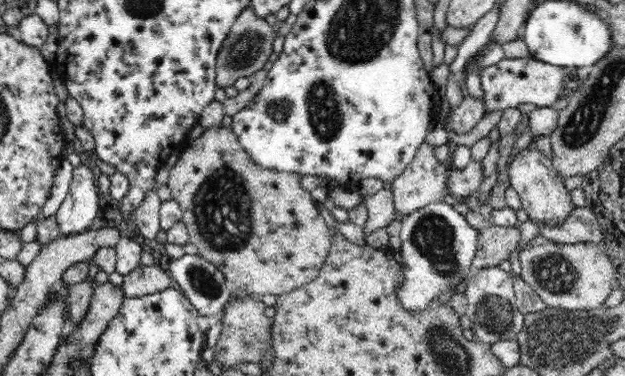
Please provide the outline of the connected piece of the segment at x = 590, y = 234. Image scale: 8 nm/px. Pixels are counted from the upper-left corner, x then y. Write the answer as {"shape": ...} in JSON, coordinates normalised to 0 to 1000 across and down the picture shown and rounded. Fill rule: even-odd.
{"shape":[[[920,553],[894,601],[866,596],[866,628],[891,649],[952,649],[965,654],[965,612],[946,553]]]}

